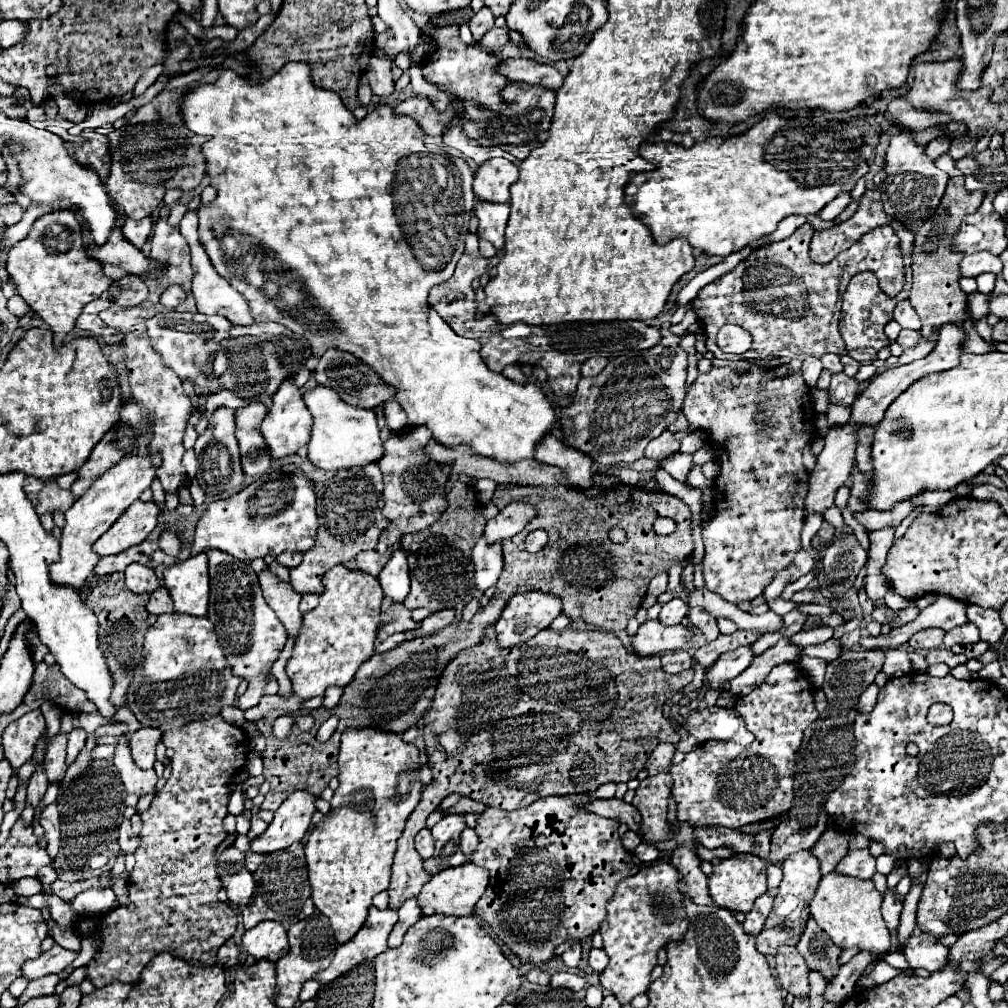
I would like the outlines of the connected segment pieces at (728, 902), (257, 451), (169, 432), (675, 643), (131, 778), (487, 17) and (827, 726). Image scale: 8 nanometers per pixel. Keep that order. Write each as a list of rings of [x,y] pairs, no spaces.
[[[732,855],[730,859],[724,859],[720,865],[714,867],[708,889],[710,889],[712,901],[718,907],[728,909],[732,913],[736,911],[748,913],[756,897],[766,893],[766,861],[762,861],[760,857],[752,857],[752,855]]]
[[[250,403],[244,409],[236,409],[236,437],[240,443],[242,469],[246,475],[260,477],[272,463],[268,445],[260,435],[260,423],[266,413],[268,407],[262,403]]]
[[[144,301],[136,307],[110,307],[100,311],[100,319],[122,331],[124,333],[124,347],[126,347],[126,369],[128,369],[128,377],[130,377],[130,391],[134,401],[140,407],[146,407],[148,411],[148,419],[150,419],[150,429],[152,429],[152,439],[148,443],[148,451],[160,451],[162,453],[162,465],[158,469],[158,479],[164,487],[166,493],[174,493],[178,491],[180,483],[186,479],[186,469],[182,465],[182,455],[184,455],[184,445],[182,445],[182,437],[184,437],[184,429],[186,429],[186,419],[192,411],[192,401],[190,397],[184,393],[182,389],[182,381],[178,379],[178,375],[170,369],[166,369],[160,361],[160,355],[152,349],[150,339],[146,335],[146,319],[150,319],[152,315],[156,315],[158,311],[162,311],[164,307],[158,301]]]
[[[658,619],[640,625],[638,633],[632,637],[632,647],[638,655],[656,655],[664,651],[684,649],[692,641],[694,629],[686,625],[662,625]]]
[[[122,737],[118,741],[116,753],[114,753],[114,765],[120,771],[122,783],[126,787],[126,793],[134,793],[134,795],[146,795],[156,791],[156,773],[154,771],[142,771],[130,757],[128,751],[128,739]]]
[[[482,7],[478,13],[474,13],[474,17],[470,19],[470,31],[474,35],[474,41],[478,41],[488,29],[494,27],[494,15],[488,7]]]
[[[842,647],[840,657],[830,661],[826,667],[826,679],[822,691],[828,699],[824,713],[804,731],[804,739],[798,751],[796,769],[794,769],[794,805],[788,811],[788,817],[780,821],[780,825],[772,833],[772,851],[770,863],[780,865],[784,857],[790,853],[810,849],[818,837],[826,829],[828,815],[824,811],[826,795],[842,785],[842,781],[850,775],[854,765],[854,735],[852,721],[856,717],[856,699],[860,693],[874,681],[876,673],[882,669],[884,653],[880,649],[872,649],[866,653],[854,653]]]

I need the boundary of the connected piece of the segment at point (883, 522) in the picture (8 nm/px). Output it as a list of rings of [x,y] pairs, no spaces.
[[[902,501],[890,511],[878,511],[878,509],[864,509],[860,513],[854,513],[856,521],[862,523],[868,531],[880,531],[880,529],[896,529],[904,517],[908,517],[914,511],[912,501]]]

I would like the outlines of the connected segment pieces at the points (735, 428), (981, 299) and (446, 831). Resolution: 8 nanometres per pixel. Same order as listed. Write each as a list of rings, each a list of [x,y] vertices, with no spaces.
[[[744,359],[750,363],[750,371],[746,373],[738,373],[736,369],[732,367],[712,367],[710,371],[706,373],[698,373],[696,381],[690,385],[688,389],[688,395],[684,399],[684,407],[682,407],[682,413],[688,421],[690,427],[698,429],[698,431],[704,431],[712,443],[712,447],[716,449],[716,463],[720,465],[720,473],[718,477],[714,479],[714,507],[712,507],[712,517],[704,523],[702,527],[702,539],[704,539],[704,561],[702,561],[702,575],[704,575],[704,581],[706,581],[706,587],[714,593],[718,593],[722,599],[726,601],[732,601],[732,603],[740,603],[740,601],[750,601],[754,599],[754,595],[762,593],[766,585],[770,585],[770,581],[782,571],[786,569],[790,563],[792,563],[792,557],[802,549],[800,545],[800,531],[802,531],[802,525],[804,525],[804,497],[806,497],[806,491],[808,491],[808,471],[804,469],[802,465],[802,451],[806,445],[812,443],[814,439],[814,421],[816,421],[816,411],[812,407],[812,399],[810,399],[810,387],[804,383],[802,379],[802,371],[790,371],[786,373],[784,377],[778,377],[776,371],[782,367],[782,365],[776,365],[776,367],[770,367],[770,365],[764,365],[762,361],[756,361],[756,359]]]
[[[970,293],[968,295],[968,311],[972,319],[980,319],[988,315],[988,297],[984,293]]]
[[[446,813],[434,827],[432,827],[432,837],[436,841],[436,853],[434,857],[424,861],[424,869],[434,875],[442,869],[462,865],[466,859],[460,851],[460,833],[466,829],[464,815],[460,813]]]

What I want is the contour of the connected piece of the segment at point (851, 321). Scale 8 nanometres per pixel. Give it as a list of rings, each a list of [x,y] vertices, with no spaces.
[[[865,271],[850,279],[846,293],[842,295],[842,317],[840,317],[840,333],[846,345],[846,353],[852,355],[862,365],[874,363],[878,351],[890,345],[890,339],[884,335],[884,325],[892,319],[894,305],[898,297],[888,297],[880,287],[874,273]]]

